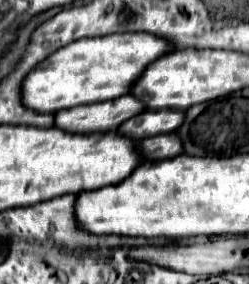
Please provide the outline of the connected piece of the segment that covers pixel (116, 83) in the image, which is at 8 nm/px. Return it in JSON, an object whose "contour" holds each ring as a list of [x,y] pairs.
{"contour":[[[143,32],[109,34],[99,38],[83,38],[55,50],[47,60],[39,62],[21,84],[21,102],[25,108],[39,114],[55,114],[63,108],[79,104],[93,104],[127,94],[133,80],[139,78],[143,68],[157,56],[169,52],[171,46],[157,36]]]}

